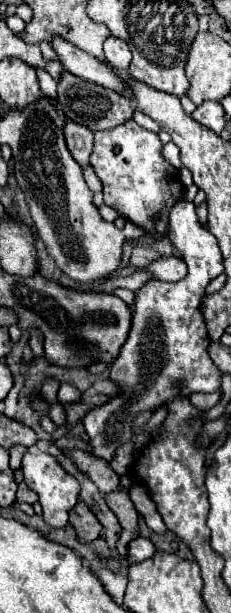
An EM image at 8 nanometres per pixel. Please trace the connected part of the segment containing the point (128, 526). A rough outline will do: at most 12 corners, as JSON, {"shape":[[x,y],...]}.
{"shape":[[122,476],[122,490],[106,494],[108,506],[122,524],[116,544],[126,556],[128,542],[136,534],[138,512],[128,498],[130,480]]}

